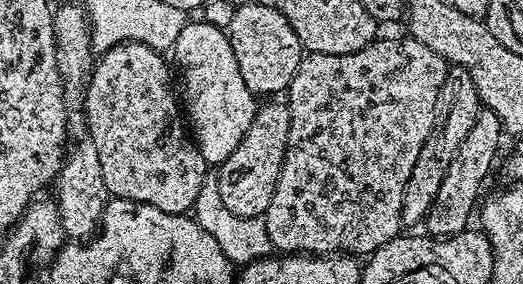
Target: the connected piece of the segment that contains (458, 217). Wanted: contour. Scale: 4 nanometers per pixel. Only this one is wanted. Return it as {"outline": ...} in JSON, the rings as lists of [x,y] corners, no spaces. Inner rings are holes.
{"outline":[[[483,110],[472,121],[469,129],[464,129],[461,145],[451,158],[451,166],[447,166],[447,174],[443,178],[443,186],[439,186],[439,194],[435,194],[435,202],[423,221],[423,228],[433,238],[448,238],[457,236],[470,227],[469,219],[474,219],[478,207],[477,195],[493,168],[493,159],[497,156],[497,147],[501,144],[503,129],[498,116],[488,110]]]}

